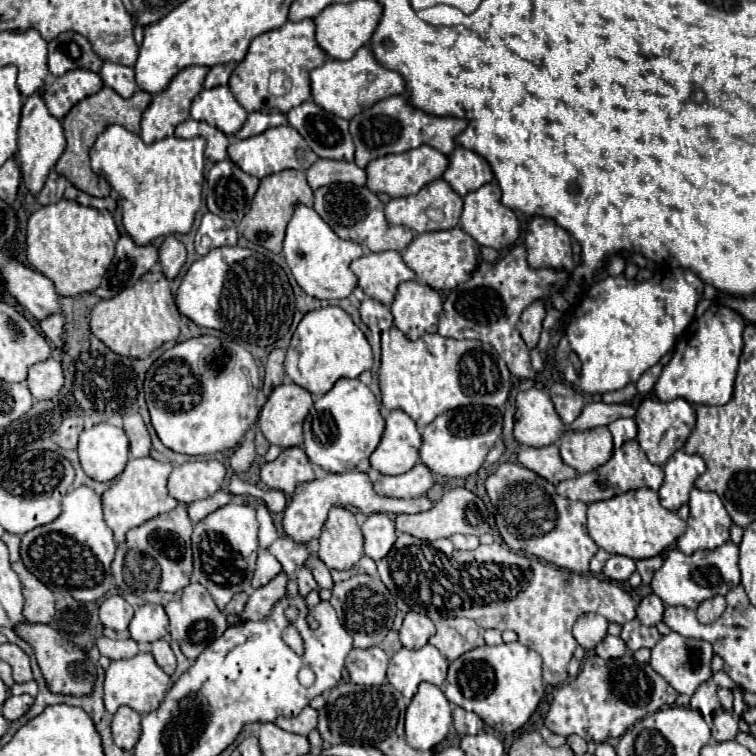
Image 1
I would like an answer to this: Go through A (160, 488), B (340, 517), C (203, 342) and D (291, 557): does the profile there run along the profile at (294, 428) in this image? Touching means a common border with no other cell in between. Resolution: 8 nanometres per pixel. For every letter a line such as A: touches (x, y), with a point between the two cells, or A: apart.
A: apart
B: apart
C: touches (259, 412)
D: apart

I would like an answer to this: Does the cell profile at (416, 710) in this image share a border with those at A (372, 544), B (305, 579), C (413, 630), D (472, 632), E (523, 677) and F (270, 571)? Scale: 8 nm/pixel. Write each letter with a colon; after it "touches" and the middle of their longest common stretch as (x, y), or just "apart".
A: apart
B: apart
C: apart
D: apart
E: touches (445, 696)
F: apart

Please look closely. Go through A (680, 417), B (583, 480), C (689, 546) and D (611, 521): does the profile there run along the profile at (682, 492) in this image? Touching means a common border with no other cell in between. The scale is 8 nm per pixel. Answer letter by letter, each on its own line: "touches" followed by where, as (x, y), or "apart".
A: touches (672, 454)
B: touches (663, 477)
C: touches (689, 495)
D: touches (662, 505)

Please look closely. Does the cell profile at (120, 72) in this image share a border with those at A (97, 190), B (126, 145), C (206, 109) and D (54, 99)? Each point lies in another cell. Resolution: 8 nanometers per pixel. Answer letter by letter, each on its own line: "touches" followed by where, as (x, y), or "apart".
A: touches (118, 93)
B: apart
C: apart
D: touches (101, 78)

